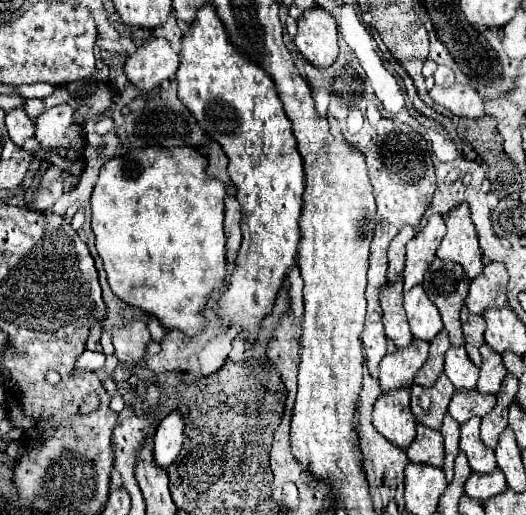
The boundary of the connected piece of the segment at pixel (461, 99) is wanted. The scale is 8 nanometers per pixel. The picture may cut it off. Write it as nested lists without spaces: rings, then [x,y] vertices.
[[[455,83],[451,87],[433,87],[429,91],[431,99],[441,107],[449,109],[457,117],[483,117],[483,99],[471,85]]]

